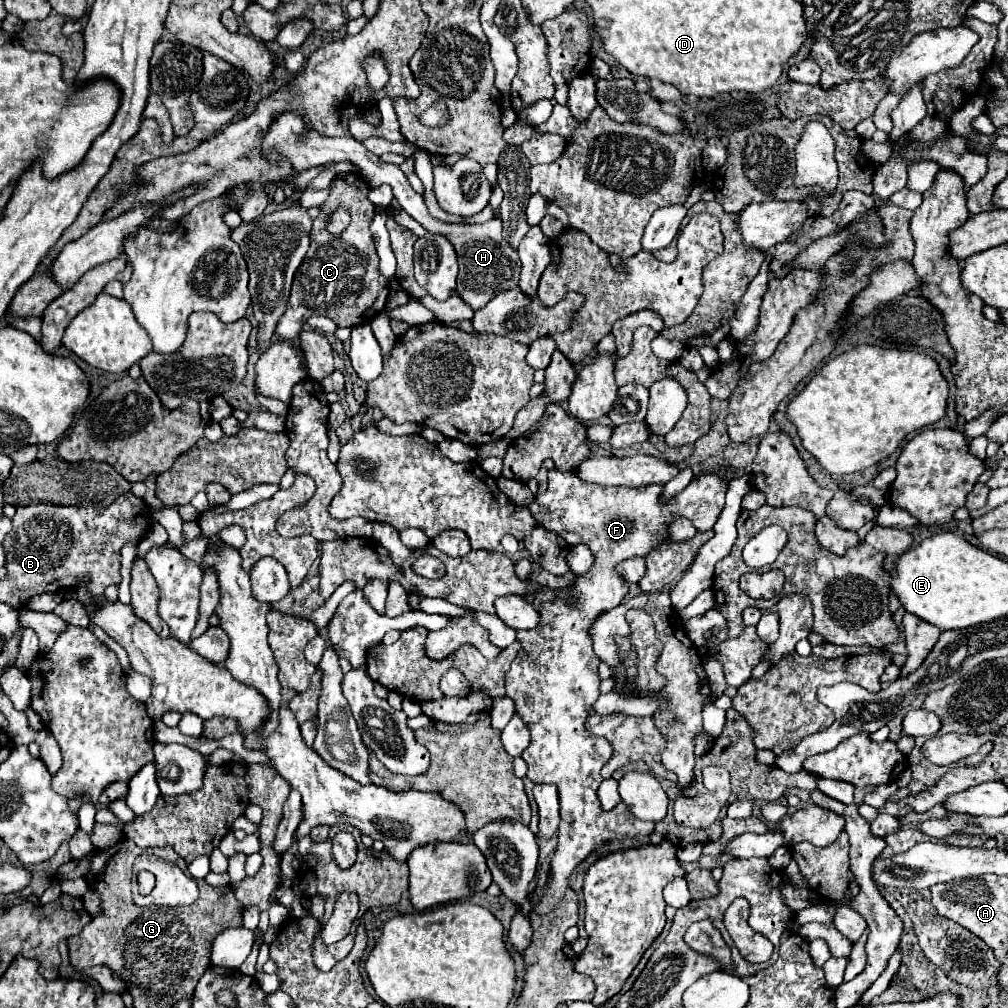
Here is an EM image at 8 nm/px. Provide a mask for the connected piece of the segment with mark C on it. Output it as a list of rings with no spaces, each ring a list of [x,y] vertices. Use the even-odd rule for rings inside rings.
[[[349,173],[347,177],[337,177],[337,179],[331,181],[327,203],[323,203],[319,207],[319,215],[313,219],[311,247],[309,247],[309,251],[305,255],[305,261],[297,269],[297,277],[293,279],[289,305],[287,305],[283,317],[277,323],[277,333],[279,333],[281,339],[291,341],[293,345],[299,345],[301,327],[305,325],[305,321],[311,315],[327,315],[331,321],[337,323],[337,327],[355,327],[359,323],[369,323],[371,321],[373,315],[365,315],[365,311],[369,311],[377,299],[379,299],[379,311],[385,307],[387,295],[389,295],[389,281],[385,277],[381,277],[381,273],[377,269],[377,253],[373,249],[373,237],[371,237],[371,231],[369,231],[369,225],[371,225],[371,221],[375,217],[375,205],[367,199],[367,193],[369,193],[369,185],[365,183],[365,179],[361,175]],[[337,205],[347,205],[347,209],[351,213],[351,225],[341,235],[333,237],[325,229],[325,215],[329,215]]]

